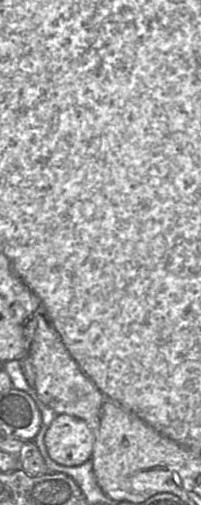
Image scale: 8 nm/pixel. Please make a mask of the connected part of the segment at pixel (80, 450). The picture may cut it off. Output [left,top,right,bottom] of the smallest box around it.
[44,414,94,466]

